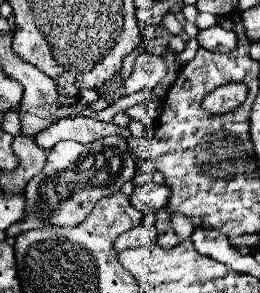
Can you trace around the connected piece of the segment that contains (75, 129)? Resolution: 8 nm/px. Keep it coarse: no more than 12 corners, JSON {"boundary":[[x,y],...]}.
{"boundary":[[90,116],[64,118],[36,134],[46,150],[62,140],[92,142],[130,130]]}

